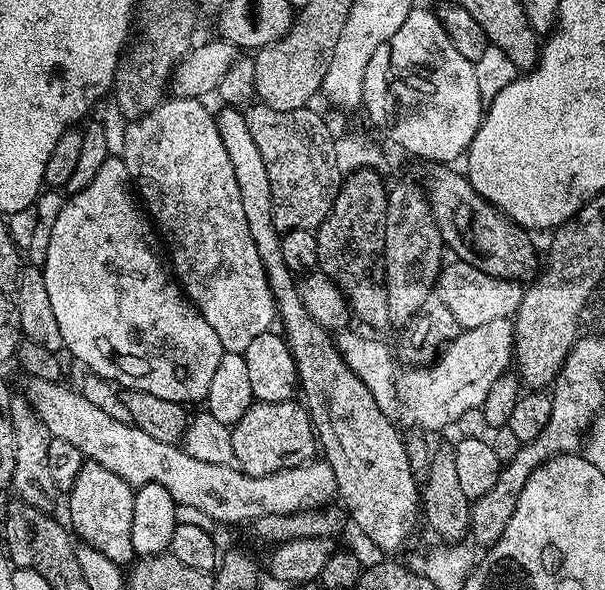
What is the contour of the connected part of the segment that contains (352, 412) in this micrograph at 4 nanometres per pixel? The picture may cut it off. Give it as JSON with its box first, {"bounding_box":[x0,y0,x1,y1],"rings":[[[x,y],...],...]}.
{"bounding_box":[216,105,420,550],"rings":[[[223,105],[221,109],[222,111],[217,111],[216,114],[220,140],[224,140],[224,148],[228,148],[228,160],[232,160],[232,172],[236,172],[240,204],[244,204],[244,220],[248,220],[248,232],[252,232],[252,240],[256,244],[256,252],[266,273],[270,295],[274,297],[276,318],[280,326],[282,322],[281,333],[294,357],[300,394],[310,412],[310,423],[314,425],[321,457],[332,468],[332,476],[336,476],[337,497],[340,502],[342,498],[341,505],[349,521],[358,525],[359,532],[372,545],[379,546],[382,550],[398,550],[405,544],[410,526],[420,522],[420,482],[419,479],[418,482],[414,479],[417,478],[416,471],[410,463],[403,435],[398,435],[399,427],[394,419],[380,410],[364,381],[342,359],[331,331],[325,330],[320,324],[316,324],[316,320],[312,320],[312,316],[308,316],[308,308],[304,308],[304,300],[300,300],[295,271],[290,270],[288,264],[284,264],[282,234],[276,228],[272,216],[272,188],[268,180],[268,168],[264,164],[264,156],[260,156],[260,148],[256,148],[256,140],[250,131],[247,115],[233,106]]]}

